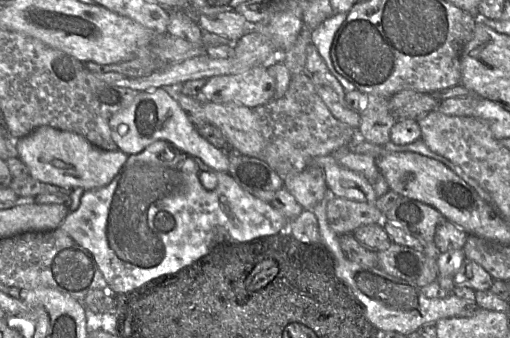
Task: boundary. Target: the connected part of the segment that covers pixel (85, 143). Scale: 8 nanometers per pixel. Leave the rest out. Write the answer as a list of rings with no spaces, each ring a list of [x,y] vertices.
[[[41,126],[19,139],[17,147],[19,158],[26,164],[34,179],[69,189],[81,187],[85,191],[99,189],[111,183],[129,156],[121,150],[103,150],[82,135],[50,126]]]

